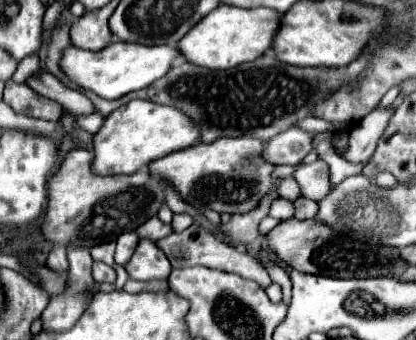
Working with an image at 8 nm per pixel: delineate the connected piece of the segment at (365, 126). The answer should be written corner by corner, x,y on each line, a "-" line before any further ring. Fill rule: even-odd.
376,108
368,116
364,116
350,132
350,144
342,154
344,160
354,164
368,162
370,154
374,154
374,146
386,128
386,120
390,120
392,110

